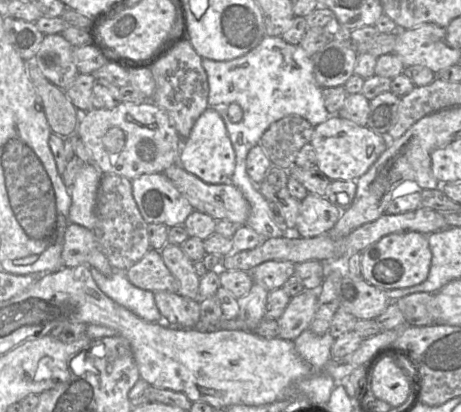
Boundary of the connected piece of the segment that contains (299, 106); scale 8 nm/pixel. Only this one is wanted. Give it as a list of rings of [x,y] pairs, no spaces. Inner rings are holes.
[[[266,35],[254,49],[241,57],[229,61],[202,58],[202,65],[208,77],[208,105],[221,115],[235,151],[236,166],[230,183],[241,190],[249,204],[250,213],[245,225],[251,227],[264,238],[276,238],[271,235],[271,232],[280,227],[273,220],[269,201],[262,195],[258,185],[255,185],[248,176],[246,160],[250,149],[259,144],[263,133],[277,120],[287,115],[299,115],[315,127],[330,116],[324,105],[323,88],[317,83],[314,76],[313,58],[299,44],[290,44],[280,36]],[[231,103],[237,103],[243,110],[243,118],[238,123],[232,122],[228,116],[228,105]]]

